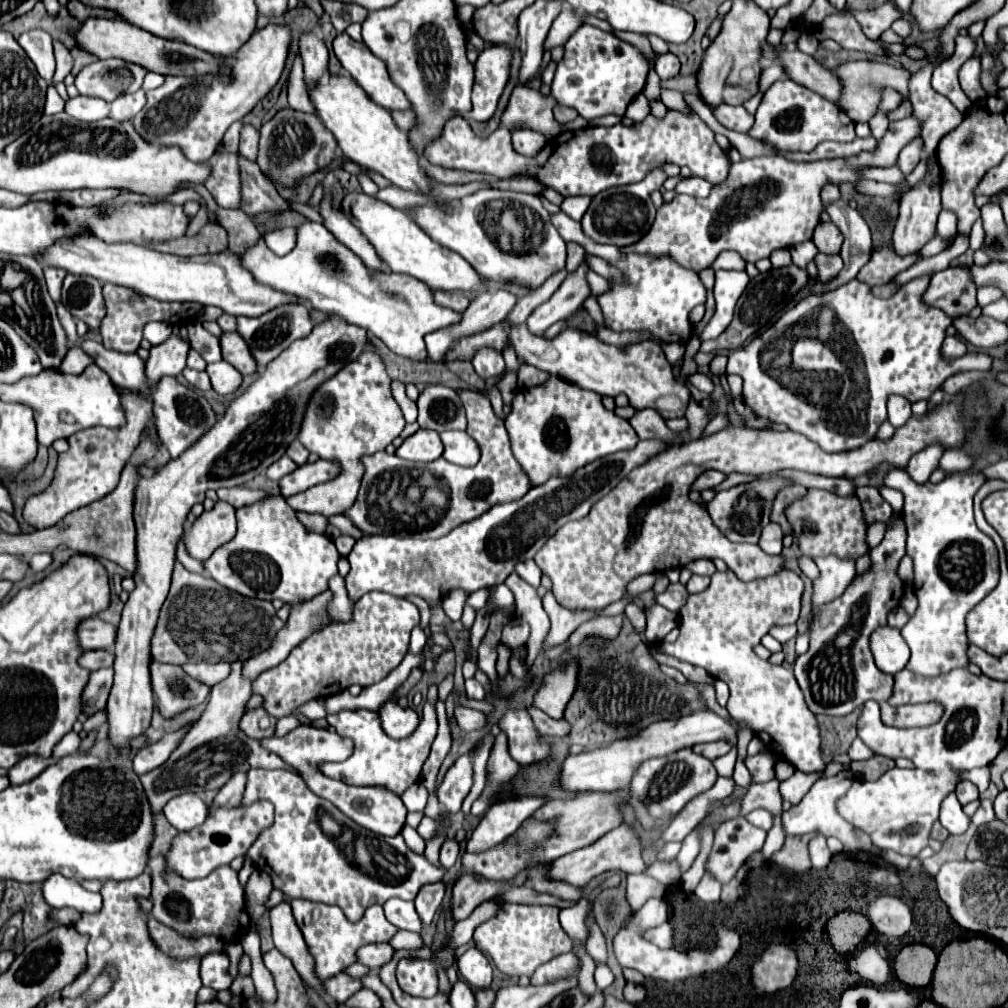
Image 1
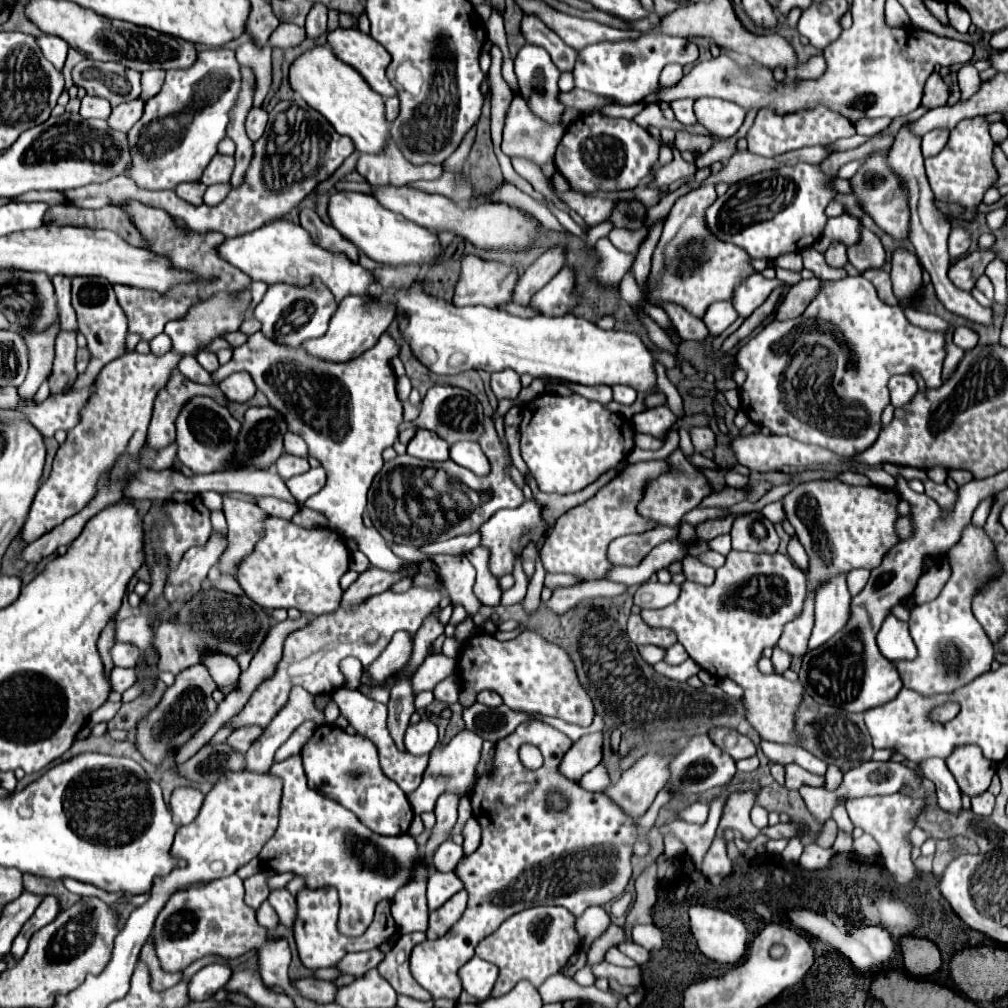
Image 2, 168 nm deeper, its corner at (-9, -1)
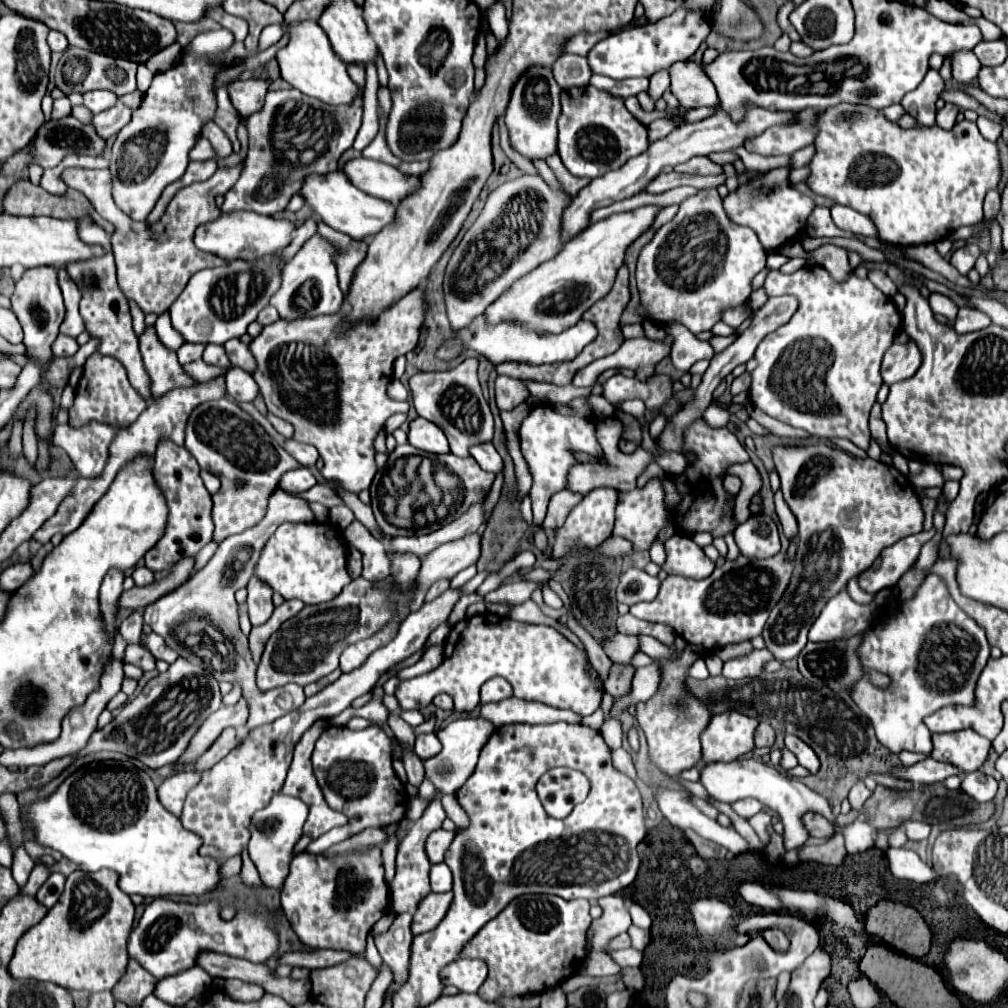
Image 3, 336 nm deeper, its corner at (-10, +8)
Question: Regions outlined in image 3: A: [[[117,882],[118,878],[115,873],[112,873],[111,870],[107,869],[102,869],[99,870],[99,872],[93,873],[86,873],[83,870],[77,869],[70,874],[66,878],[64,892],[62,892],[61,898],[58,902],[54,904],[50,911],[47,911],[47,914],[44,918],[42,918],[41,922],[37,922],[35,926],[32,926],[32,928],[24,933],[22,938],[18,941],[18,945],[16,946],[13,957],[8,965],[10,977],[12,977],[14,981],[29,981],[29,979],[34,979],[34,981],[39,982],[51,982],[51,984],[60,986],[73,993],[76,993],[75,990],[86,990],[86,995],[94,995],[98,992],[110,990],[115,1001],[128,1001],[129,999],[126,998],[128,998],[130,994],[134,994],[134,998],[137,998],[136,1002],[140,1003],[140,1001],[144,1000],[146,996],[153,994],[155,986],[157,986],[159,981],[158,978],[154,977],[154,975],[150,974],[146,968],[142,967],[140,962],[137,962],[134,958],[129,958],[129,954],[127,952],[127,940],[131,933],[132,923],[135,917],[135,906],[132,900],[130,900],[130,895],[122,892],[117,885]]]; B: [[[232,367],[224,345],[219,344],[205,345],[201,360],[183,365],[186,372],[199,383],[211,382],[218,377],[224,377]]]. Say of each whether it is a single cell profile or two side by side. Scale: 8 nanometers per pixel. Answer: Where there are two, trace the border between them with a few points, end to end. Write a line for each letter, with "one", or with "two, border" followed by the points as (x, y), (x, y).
A: two, border (129, 958), (125, 971), (111, 990)
B: two, border (202, 359), (217, 366), (230, 365)

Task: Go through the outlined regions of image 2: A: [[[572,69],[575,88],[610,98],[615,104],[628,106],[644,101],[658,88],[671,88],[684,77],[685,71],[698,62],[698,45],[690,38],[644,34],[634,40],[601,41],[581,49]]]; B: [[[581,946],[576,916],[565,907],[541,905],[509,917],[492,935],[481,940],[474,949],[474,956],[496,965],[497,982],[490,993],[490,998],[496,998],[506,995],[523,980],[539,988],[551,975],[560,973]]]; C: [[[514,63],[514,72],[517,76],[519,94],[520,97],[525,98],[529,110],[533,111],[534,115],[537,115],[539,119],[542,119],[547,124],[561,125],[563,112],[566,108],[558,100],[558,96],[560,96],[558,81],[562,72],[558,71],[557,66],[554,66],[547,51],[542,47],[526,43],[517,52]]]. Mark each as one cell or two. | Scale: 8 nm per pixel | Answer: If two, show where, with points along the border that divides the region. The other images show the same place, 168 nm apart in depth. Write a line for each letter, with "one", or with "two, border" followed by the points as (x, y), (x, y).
A: two, border (685, 69), (677, 63), (667, 64), (659, 73), (658, 84), (660, 87)
B: one
C: one

